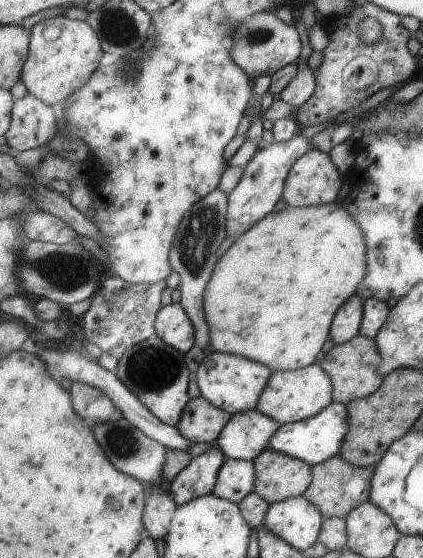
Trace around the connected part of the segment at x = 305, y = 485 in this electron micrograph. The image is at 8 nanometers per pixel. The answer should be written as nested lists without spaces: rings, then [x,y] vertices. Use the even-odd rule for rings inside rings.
[[[266,449],[255,460],[255,492],[270,505],[304,495],[313,482],[311,464]]]

